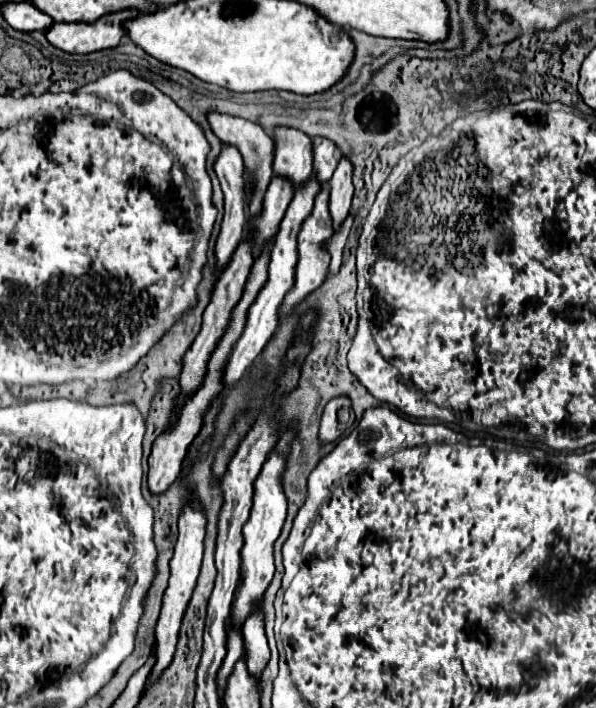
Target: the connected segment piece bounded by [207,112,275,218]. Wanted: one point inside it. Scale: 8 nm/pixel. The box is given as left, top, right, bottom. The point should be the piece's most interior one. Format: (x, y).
(256, 146)

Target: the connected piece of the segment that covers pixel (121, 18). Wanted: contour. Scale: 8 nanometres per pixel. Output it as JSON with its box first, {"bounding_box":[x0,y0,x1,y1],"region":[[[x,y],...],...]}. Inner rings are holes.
{"bounding_box":[45,8,139,54],"region":[[[135,8],[103,14],[95,22],[67,22],[53,24],[45,38],[59,50],[69,54],[89,54],[103,48],[113,48],[123,36],[121,24],[129,18],[135,18],[139,12]]]}

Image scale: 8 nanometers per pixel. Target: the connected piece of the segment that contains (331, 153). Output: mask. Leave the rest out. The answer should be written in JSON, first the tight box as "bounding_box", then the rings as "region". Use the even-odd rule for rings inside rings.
{"bounding_box":[313,136,339,182],"region":[[[315,136],[313,138],[313,154],[315,154],[313,168],[315,168],[317,180],[327,182],[337,168],[339,148],[333,144],[333,140],[323,138],[323,136]]]}

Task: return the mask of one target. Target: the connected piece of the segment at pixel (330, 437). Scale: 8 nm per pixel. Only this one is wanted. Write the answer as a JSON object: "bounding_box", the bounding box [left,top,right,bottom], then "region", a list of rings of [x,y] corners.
{"bounding_box":[319,396,355,444],"region":[[[345,396],[333,398],[325,406],[325,412],[323,412],[323,418],[321,418],[319,442],[321,444],[335,442],[353,424],[353,420],[355,420],[355,414],[353,414],[349,398],[345,398]]]}

